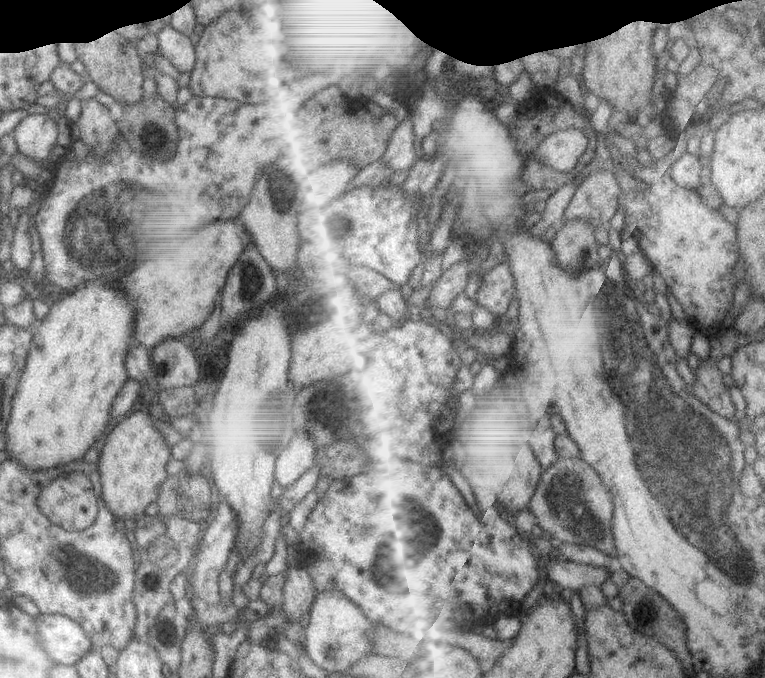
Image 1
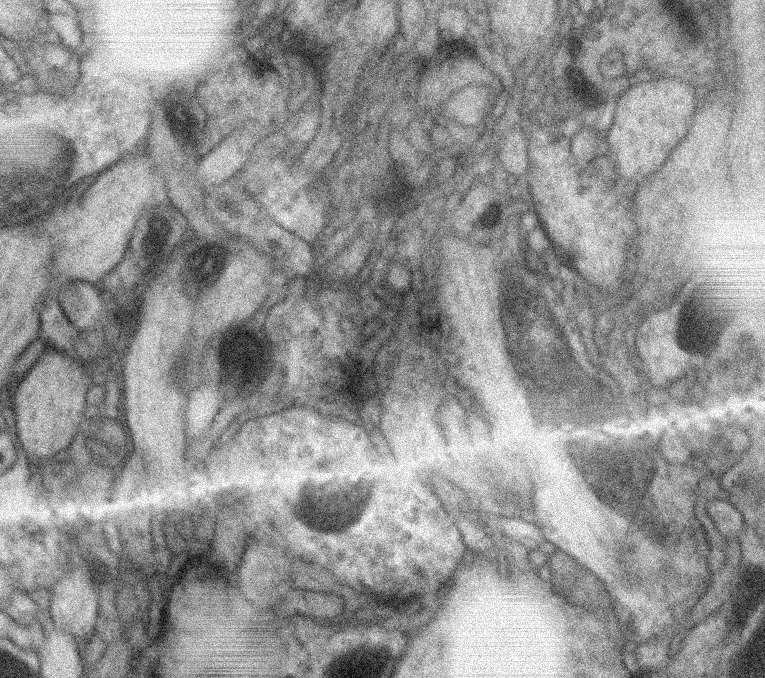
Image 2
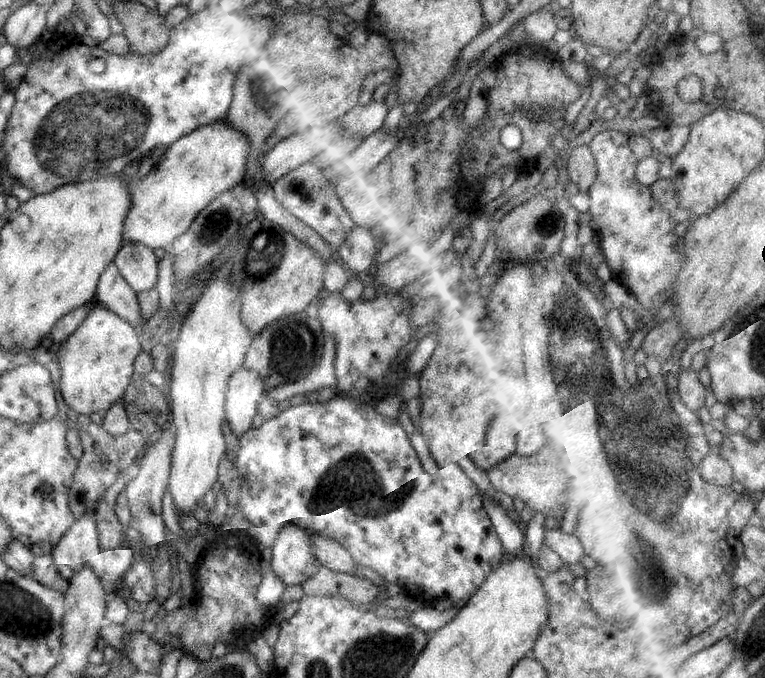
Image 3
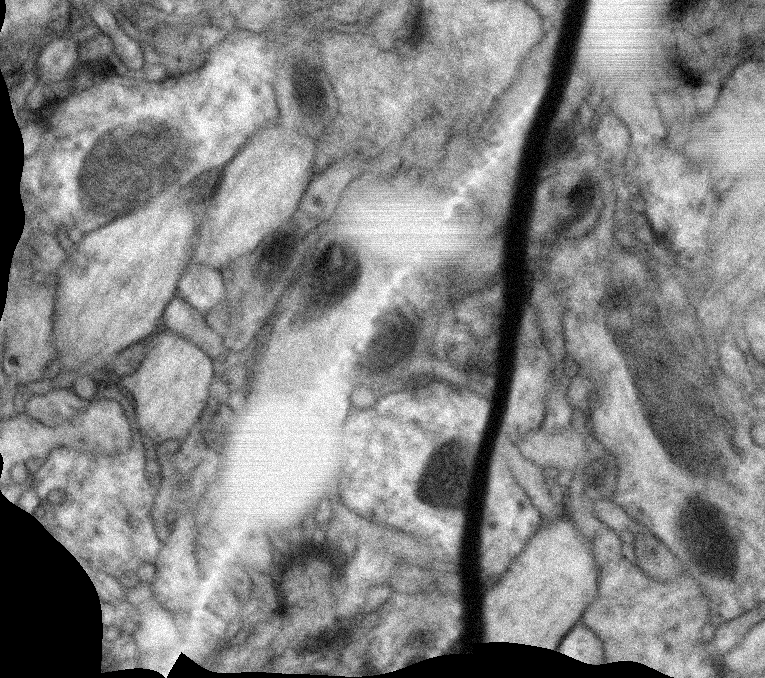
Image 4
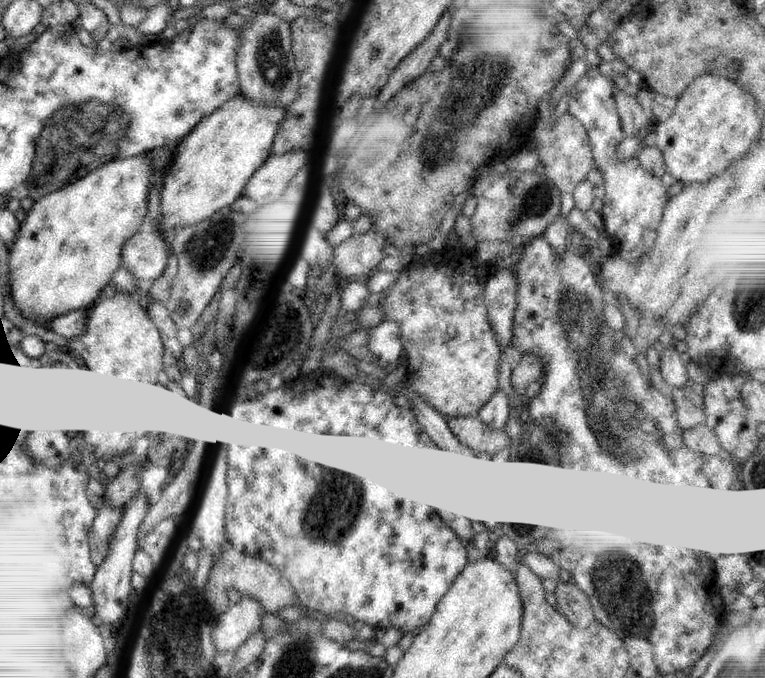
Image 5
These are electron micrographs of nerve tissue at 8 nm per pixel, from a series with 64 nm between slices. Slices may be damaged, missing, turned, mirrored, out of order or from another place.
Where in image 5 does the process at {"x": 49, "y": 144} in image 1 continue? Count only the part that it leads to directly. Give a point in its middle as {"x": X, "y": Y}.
{"x": 23, "y": 16}

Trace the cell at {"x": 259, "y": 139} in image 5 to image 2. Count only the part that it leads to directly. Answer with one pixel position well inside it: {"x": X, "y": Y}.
{"x": 90, "y": 237}

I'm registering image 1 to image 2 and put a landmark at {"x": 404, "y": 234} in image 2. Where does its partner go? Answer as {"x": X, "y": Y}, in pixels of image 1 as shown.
{"x": 492, "y": 277}

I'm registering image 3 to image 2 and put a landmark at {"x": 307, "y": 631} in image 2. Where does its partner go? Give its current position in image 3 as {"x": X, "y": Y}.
{"x": 334, "y": 613}

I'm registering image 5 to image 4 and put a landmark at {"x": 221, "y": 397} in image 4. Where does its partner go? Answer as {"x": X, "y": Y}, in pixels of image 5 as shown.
{"x": 171, "y": 374}

